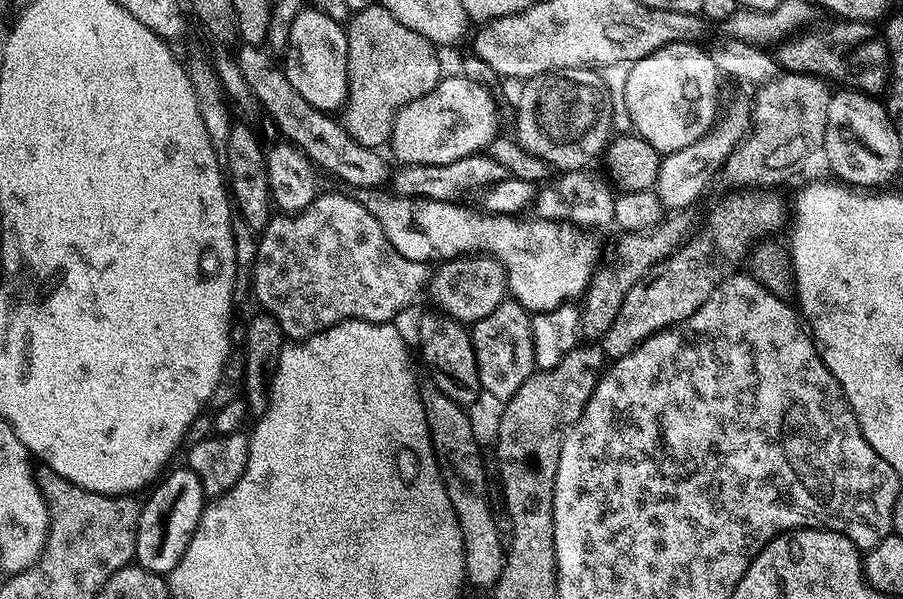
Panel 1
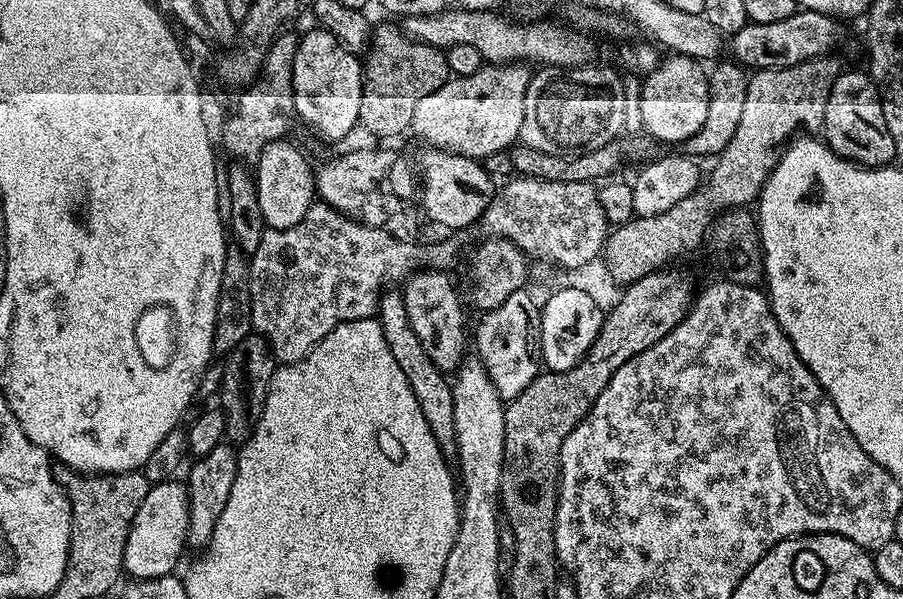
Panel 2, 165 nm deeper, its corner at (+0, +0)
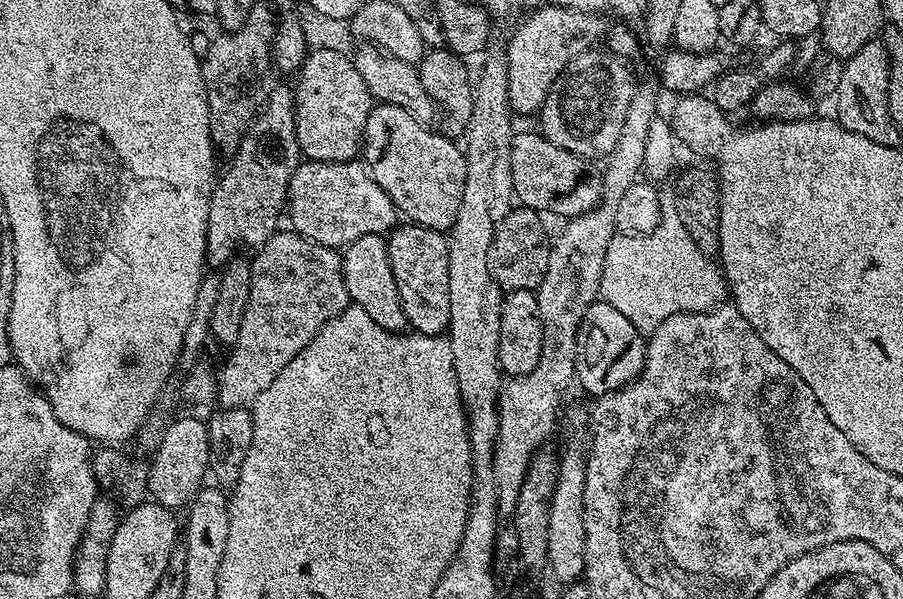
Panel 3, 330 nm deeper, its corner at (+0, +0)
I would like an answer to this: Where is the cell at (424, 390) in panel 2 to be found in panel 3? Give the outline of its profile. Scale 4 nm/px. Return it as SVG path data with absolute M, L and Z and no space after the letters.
M362 234L362 238L354 238L354 242L343 249L342 274L349 301L355 307L366 310L366 314L370 314L370 318L374 318L382 330L403 333L408 328L402 298L398 298L398 282L394 282L394 270L390 270L388 242L383 235Z

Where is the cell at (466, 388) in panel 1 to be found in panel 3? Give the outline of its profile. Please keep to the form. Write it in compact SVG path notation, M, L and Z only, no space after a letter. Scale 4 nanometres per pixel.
M400 222L387 233L386 239L390 270L394 270L394 282L398 282L398 298L402 298L402 310L408 319L408 328L424 336L447 333L450 322L450 254L447 235L421 224Z

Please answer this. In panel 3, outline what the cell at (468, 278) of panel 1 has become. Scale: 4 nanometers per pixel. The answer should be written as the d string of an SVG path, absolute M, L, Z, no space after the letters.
M513 207L511 212L496 224L494 238L490 242L488 265L494 282L505 293L514 290L535 290L539 288L546 274L546 266L550 266L550 235L544 229L545 217L533 208Z

